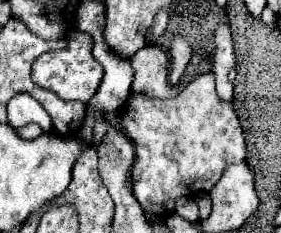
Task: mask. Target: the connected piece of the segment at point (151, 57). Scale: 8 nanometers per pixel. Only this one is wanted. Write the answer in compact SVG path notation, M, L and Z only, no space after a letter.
M159 44L137 50L137 54L133 54L133 58L129 60L133 68L131 96L145 94L153 98L173 98L193 80L193 76L185 74L177 86L169 84L171 56Z

